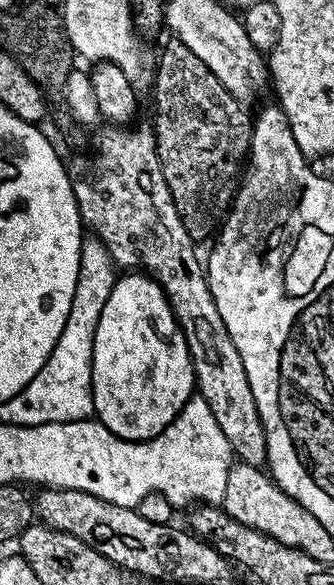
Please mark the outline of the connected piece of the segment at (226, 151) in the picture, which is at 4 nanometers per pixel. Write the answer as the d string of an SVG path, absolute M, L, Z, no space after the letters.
M171 40L171 43L164 48L163 55L159 58L159 71L155 74L156 118L155 122L153 121L155 150L159 153L159 163L165 172L165 184L169 184L169 192L173 196L173 204L177 208L177 216L181 216L181 224L185 224L185 232L189 232L191 241L196 244L202 244L207 237L210 239L212 235L220 229L221 223L226 219L234 203L235 195L239 192L241 179L245 173L245 163L249 158L251 132L253 129L252 115L250 113L247 115L243 110L246 110L244 103L238 102L238 100L224 88L221 84L221 80L217 80L217 76L213 76L213 72L209 72L209 68L205 68L205 64L201 64L201 60L197 60L197 56L193 56L193 52L189 52L189 48L185 48L185 44L181 44L177 40Z

